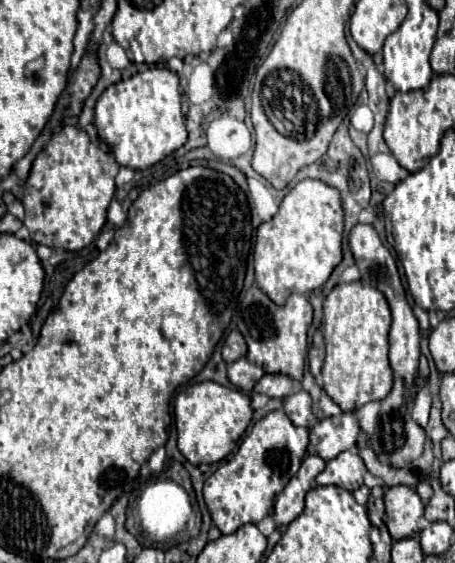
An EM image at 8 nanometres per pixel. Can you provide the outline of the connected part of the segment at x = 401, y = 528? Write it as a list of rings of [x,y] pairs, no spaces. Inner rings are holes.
[[[394,485],[384,489],[384,503],[386,503],[386,527],[392,539],[406,539],[416,537],[418,527],[416,521],[424,513],[424,503],[420,501],[418,493],[408,485]]]

